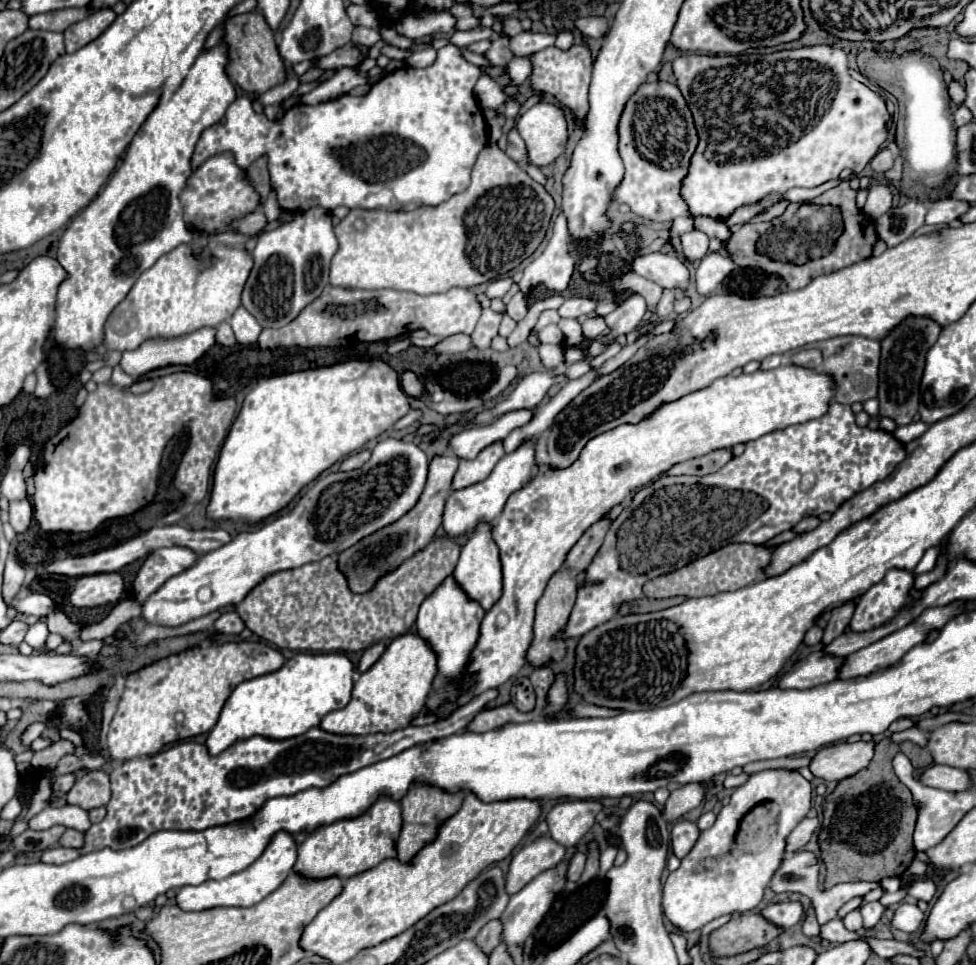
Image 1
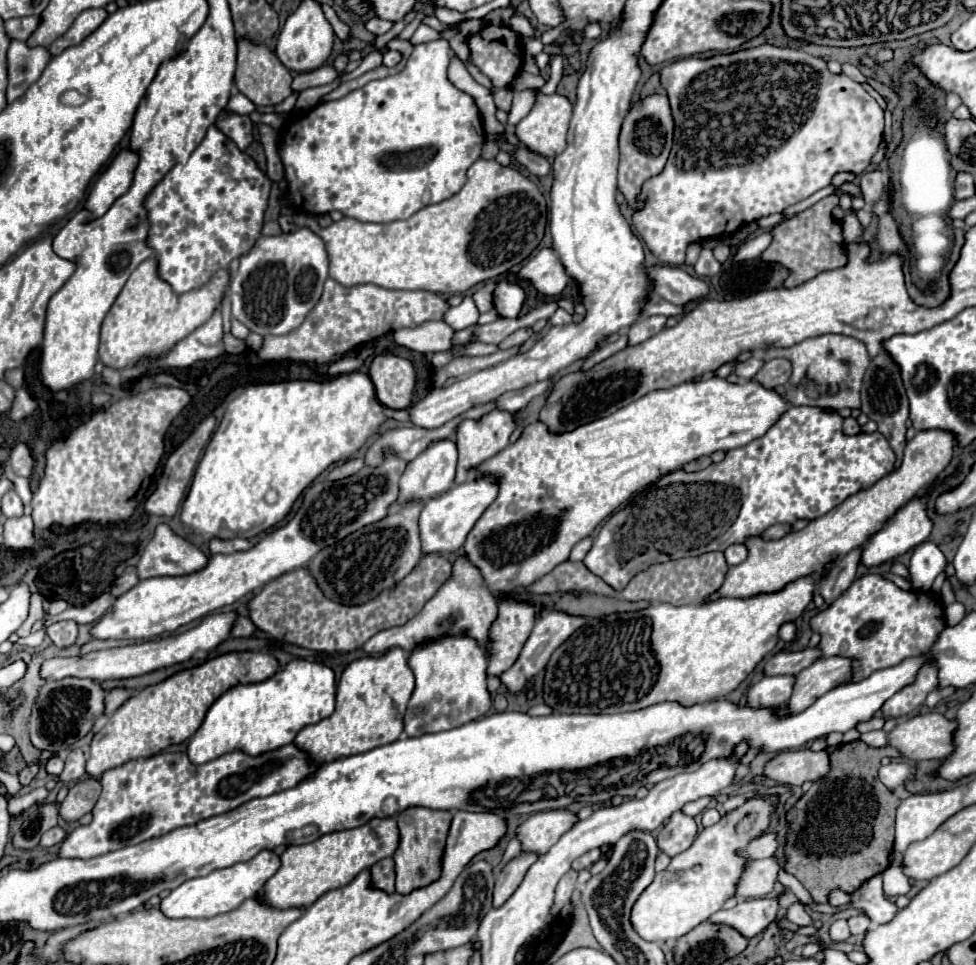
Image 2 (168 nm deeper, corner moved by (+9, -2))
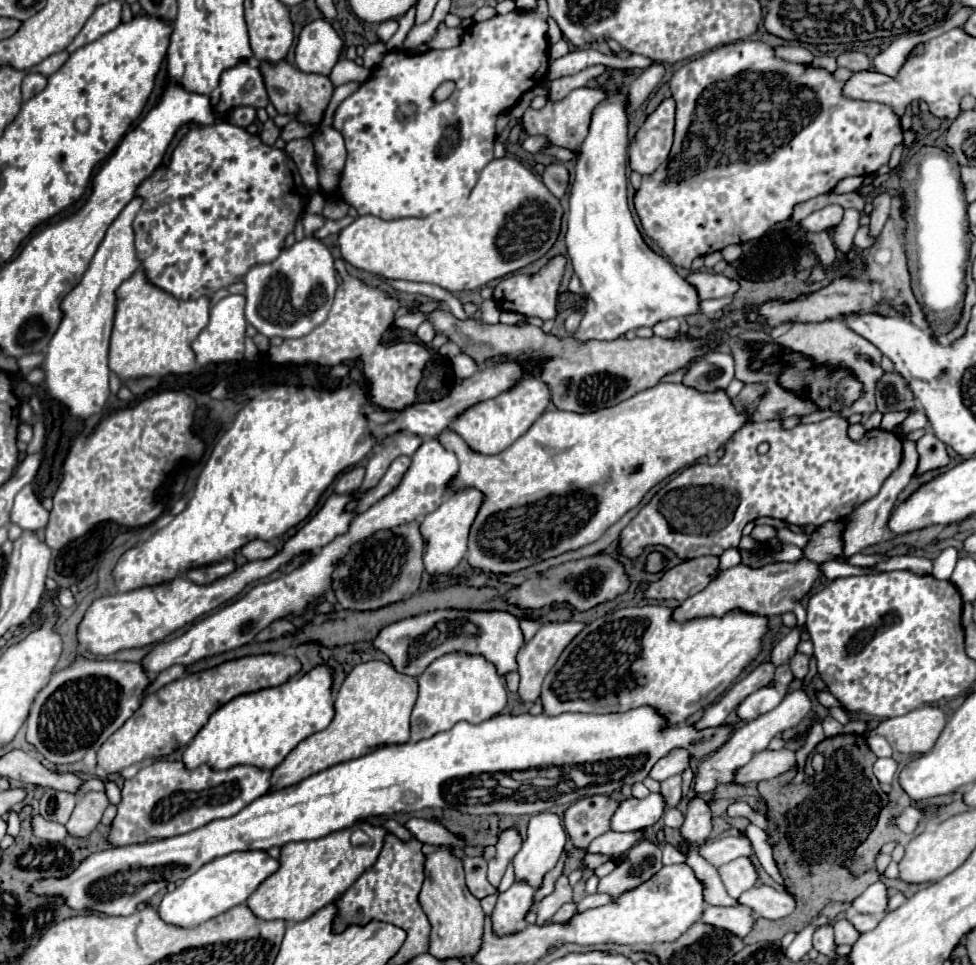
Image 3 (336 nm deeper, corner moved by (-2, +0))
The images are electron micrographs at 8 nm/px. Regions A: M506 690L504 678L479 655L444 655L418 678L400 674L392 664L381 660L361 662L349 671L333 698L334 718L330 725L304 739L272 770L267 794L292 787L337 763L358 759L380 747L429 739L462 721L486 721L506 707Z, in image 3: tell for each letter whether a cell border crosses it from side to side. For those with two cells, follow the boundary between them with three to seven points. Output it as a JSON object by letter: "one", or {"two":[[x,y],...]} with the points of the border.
{"A":{"two":[[417,678],[418,692],[409,718],[409,741]]}}

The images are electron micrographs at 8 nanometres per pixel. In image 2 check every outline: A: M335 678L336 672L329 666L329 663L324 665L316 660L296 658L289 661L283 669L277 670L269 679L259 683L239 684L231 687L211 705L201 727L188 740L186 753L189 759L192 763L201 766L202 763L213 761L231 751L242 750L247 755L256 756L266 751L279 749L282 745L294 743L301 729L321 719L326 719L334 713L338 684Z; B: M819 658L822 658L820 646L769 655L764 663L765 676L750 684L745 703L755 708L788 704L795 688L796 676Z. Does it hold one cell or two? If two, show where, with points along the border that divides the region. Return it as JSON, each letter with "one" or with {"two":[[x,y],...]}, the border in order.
{"A":"one","B":{"two":[[765,675],[792,674],[795,676]]}}

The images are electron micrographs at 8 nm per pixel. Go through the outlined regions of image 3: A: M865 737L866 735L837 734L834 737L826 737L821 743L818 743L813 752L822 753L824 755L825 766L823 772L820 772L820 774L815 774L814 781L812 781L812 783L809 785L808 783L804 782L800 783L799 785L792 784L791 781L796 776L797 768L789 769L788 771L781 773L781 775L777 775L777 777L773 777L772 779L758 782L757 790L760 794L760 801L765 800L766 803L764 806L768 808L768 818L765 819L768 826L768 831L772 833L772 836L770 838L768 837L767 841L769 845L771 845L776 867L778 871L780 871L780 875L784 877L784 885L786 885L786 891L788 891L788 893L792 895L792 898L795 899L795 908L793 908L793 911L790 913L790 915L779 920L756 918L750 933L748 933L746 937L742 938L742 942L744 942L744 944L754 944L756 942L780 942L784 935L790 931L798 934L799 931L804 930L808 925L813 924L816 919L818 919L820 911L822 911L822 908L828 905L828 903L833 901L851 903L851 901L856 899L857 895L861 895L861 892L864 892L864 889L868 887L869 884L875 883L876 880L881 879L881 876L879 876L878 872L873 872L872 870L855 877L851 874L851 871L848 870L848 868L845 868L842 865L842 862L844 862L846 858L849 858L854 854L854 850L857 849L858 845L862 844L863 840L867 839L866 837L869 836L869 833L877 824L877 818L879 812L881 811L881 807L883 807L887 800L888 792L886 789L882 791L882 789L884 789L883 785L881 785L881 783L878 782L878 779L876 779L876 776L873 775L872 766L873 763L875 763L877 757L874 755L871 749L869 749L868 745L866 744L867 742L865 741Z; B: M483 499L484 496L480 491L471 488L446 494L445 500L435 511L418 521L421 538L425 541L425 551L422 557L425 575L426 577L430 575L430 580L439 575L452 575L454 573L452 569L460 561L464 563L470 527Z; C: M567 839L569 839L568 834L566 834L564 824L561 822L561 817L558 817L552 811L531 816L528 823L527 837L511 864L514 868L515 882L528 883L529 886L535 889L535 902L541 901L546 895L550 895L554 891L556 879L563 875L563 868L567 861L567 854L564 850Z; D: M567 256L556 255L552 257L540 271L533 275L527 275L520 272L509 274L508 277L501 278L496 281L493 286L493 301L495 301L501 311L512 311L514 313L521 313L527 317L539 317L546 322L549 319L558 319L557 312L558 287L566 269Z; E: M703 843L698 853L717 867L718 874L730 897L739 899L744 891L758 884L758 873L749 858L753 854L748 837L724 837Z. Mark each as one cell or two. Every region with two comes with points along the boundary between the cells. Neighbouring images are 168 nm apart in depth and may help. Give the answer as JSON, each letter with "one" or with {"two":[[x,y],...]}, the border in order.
{"A":"one","B":"one","C":{"two":[[564,853],[543,877],[541,885],[535,890]]},"D":"one","E":{"two":[[748,857],[745,855],[737,856],[717,867]]}}

